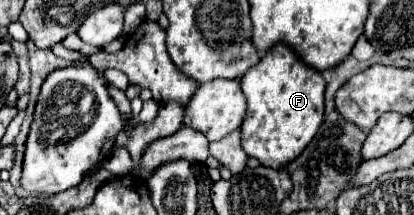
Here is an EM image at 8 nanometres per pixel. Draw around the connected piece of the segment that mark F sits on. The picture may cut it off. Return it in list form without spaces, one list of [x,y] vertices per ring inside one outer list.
[[[286,44],[272,46],[262,60],[242,76],[242,92],[248,100],[246,118],[242,122],[242,146],[264,166],[282,168],[294,160],[318,132],[324,120],[324,90],[322,74],[300,60]]]

